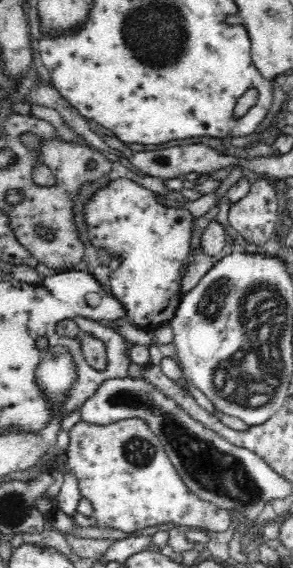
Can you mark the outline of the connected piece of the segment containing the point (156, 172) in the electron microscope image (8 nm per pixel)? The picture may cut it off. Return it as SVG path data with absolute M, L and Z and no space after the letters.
M203 144L173 146L153 152L137 152L125 148L122 150L122 155L147 176L155 176L162 180L171 180L189 172L196 172L199 175L210 174L234 161Z

